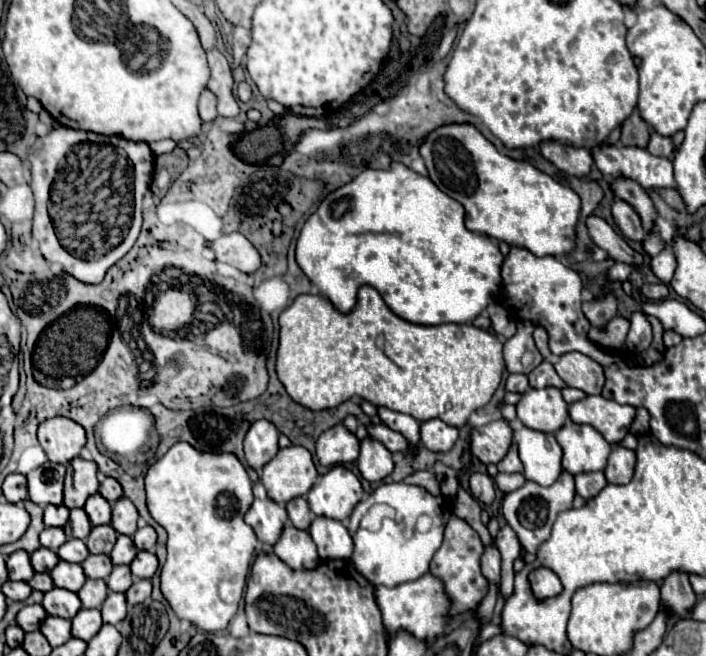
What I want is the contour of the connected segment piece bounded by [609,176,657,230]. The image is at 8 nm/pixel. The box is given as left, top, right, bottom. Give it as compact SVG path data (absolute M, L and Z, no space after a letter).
M619 176L619 178L613 178L609 182L613 194L625 202L629 202L641 216L643 220L643 228L649 230L653 226L653 220L657 218L657 212L655 212L655 206L651 202L651 198L647 196L647 192L631 178L625 178L625 176Z

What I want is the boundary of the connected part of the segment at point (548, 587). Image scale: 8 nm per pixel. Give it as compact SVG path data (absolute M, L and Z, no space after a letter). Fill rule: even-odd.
M537 568L529 574L529 584L533 588L533 594L537 600L547 600L555 598L563 592L563 586L559 578L549 570L549 568Z

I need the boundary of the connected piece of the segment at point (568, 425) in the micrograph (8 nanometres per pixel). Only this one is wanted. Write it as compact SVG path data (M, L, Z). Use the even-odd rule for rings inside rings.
M567 420L563 428L555 432L555 438L563 448L563 468L573 476L581 472L599 472L605 468L611 444L605 442L593 426Z

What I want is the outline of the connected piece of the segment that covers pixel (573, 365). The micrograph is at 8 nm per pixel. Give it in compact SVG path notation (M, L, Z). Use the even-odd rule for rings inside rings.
M581 352L563 354L555 364L555 370L567 386L579 388L585 394L601 394L603 390L605 384L603 368Z

